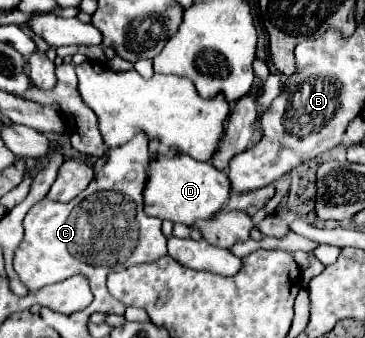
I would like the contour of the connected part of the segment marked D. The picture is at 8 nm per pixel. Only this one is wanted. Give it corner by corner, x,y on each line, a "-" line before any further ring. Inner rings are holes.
176,148
158,152
156,160
150,160
146,172
148,178
144,186
144,210
148,216
156,216
160,220
192,226
194,220
216,214
230,196
230,182
224,172
216,170
210,162
200,162
180,154

